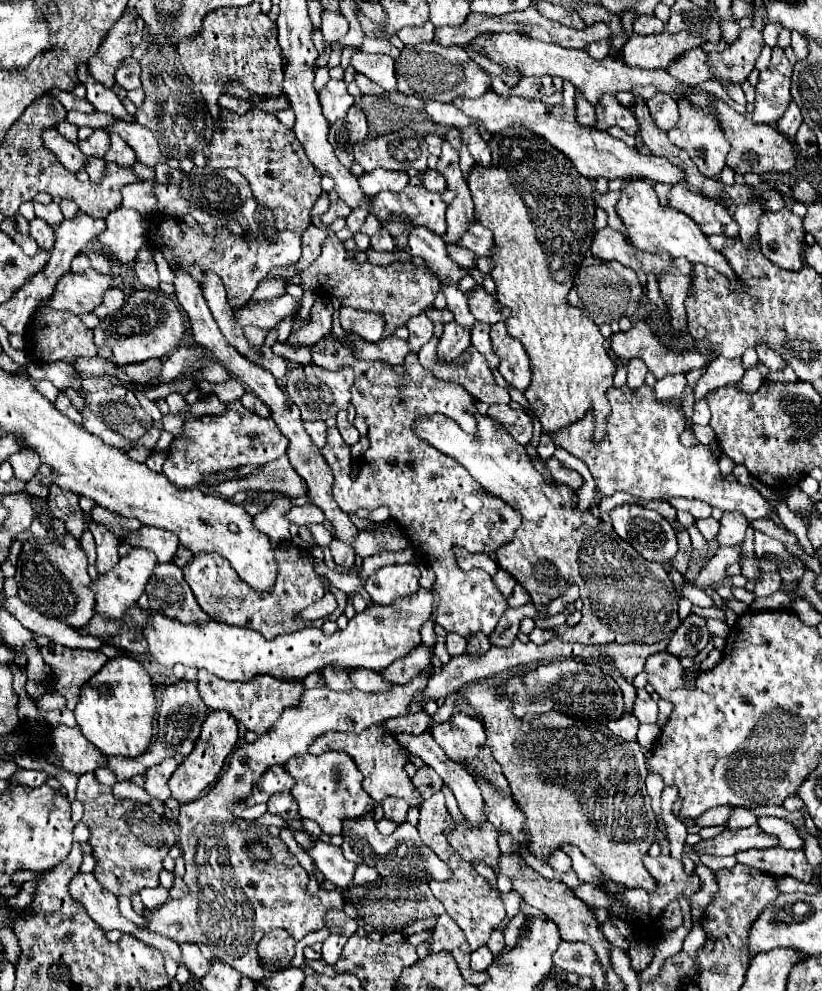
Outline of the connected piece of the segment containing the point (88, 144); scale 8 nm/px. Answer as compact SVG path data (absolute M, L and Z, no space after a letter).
M94 130L94 134L82 142L78 142L78 148L86 156L96 156L102 158L110 146L110 134L106 130Z

